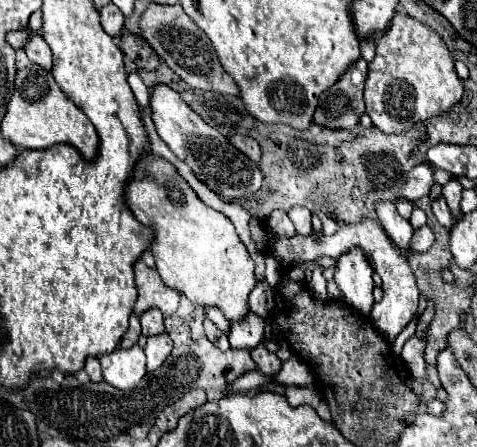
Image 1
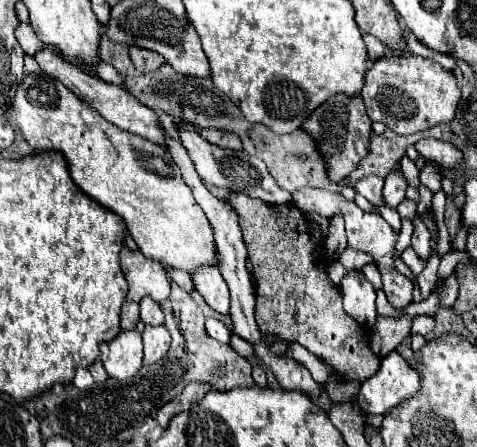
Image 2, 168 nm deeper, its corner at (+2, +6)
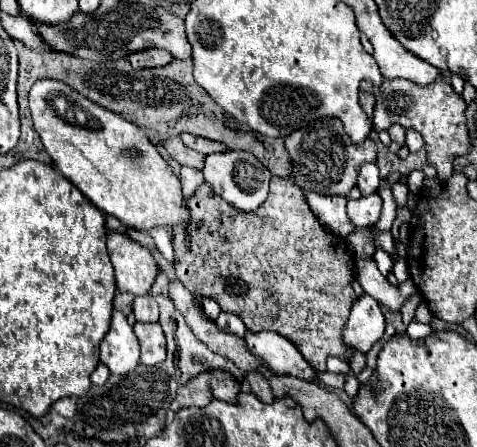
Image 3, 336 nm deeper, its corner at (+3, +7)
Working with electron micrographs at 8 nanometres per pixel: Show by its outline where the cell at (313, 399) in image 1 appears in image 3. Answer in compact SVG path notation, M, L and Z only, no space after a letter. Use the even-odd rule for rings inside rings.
M245 333L245 343L249 345L251 353L263 357L263 361L271 367L273 373L279 375L293 375L303 381L315 381L317 375L303 359L303 355L295 349L291 341L277 333Z

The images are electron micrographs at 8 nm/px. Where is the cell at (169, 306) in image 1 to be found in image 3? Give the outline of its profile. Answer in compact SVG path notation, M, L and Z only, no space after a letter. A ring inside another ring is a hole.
M109 231L107 251L115 267L117 289L133 295L147 295L157 275L157 263L149 249L129 239L125 233Z

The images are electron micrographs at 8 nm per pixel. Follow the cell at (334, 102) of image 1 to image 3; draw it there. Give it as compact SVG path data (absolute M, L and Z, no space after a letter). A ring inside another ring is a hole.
M329 117L313 121L307 129L297 129L285 137L285 149L291 157L291 177L303 191L341 197L347 197L355 187L361 163L377 159L377 147L371 139L367 139L363 145L353 145L343 131L343 123Z

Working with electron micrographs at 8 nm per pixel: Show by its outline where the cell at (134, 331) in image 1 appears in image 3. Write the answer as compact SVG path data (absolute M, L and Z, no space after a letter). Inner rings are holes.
M115 293L115 297L113 297L113 307L115 309L119 309L121 313L125 313L125 315L129 315L131 311L133 311L133 299L135 297L131 297L129 293Z

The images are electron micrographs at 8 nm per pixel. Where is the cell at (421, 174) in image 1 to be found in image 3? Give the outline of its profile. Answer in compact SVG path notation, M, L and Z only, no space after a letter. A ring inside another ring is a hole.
M377 193L365 195L357 201L355 199L347 201L347 215L351 217L351 225L355 225L355 229L375 225L379 213L381 213L381 197Z

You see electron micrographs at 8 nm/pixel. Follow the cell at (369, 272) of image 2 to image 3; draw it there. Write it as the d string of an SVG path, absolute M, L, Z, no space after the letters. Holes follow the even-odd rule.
M373 257L357 259L357 263L355 263L355 279L361 283L361 287L363 287L363 291L367 295L371 295L375 301L385 305L391 311L399 311L404 301L412 293L417 292L411 278L397 286L391 285L381 275L381 271L379 271Z

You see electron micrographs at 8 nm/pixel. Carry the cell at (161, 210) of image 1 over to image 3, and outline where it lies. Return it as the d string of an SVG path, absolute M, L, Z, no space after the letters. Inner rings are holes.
M41 79L33 85L29 109L35 131L59 173L97 209L141 231L149 231L155 225L173 229L189 223L177 175L139 127L53 79Z

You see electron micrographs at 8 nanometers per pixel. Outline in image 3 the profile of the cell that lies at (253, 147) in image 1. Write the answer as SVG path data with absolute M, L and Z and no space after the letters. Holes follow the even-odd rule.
M187 133L181 135L181 141L183 141L187 147L191 147L193 151L203 153L203 155L217 153L217 151L227 151L227 147L225 147L223 143L209 141L209 139L203 139L203 137L195 137L195 135L187 135Z

